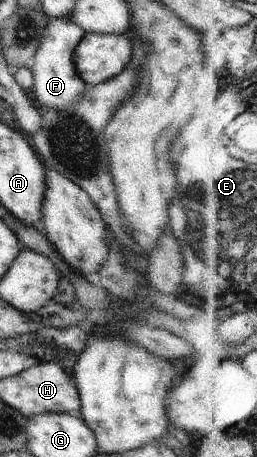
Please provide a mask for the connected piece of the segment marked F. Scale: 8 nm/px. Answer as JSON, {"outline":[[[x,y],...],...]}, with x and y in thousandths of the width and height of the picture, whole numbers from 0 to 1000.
{"outline":[[[280,35],[191,39],[160,96],[121,140],[128,201],[167,234],[249,239],[331,201],[335,179],[296,155],[284,131],[284,116],[331,72],[335,68],[280,42]]]}

